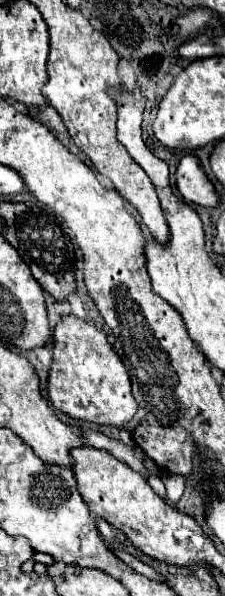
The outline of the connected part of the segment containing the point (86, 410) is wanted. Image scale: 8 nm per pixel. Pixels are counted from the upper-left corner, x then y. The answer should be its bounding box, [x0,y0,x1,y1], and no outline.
[47,314,145,432]

